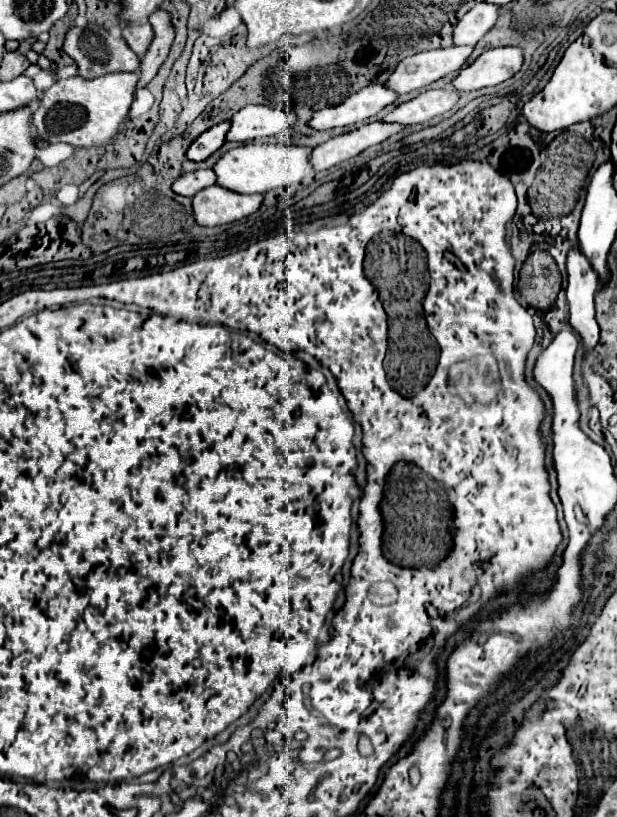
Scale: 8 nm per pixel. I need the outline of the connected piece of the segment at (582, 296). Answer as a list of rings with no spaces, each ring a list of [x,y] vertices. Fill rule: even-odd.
[[[578,244],[568,250],[566,258],[566,274],[568,274],[568,306],[570,306],[570,324],[576,336],[584,342],[586,350],[598,344],[598,322],[594,316],[594,292],[598,288],[598,278],[584,254],[580,254]]]

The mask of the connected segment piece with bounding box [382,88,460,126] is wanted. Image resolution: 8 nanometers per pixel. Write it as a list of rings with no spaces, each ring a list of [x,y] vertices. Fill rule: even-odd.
[[[452,88],[424,90],[416,98],[396,106],[382,120],[402,124],[402,126],[424,124],[424,122],[430,122],[434,116],[440,116],[440,114],[452,110],[452,106],[458,102],[458,98],[460,98],[460,94]],[[452,94],[456,94],[456,98],[452,98]]]

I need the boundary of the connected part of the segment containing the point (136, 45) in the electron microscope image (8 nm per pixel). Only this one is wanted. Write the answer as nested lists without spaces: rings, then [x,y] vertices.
[[[128,24],[122,28],[122,38],[126,40],[132,52],[136,52],[138,56],[144,56],[154,38],[154,32],[150,24]]]

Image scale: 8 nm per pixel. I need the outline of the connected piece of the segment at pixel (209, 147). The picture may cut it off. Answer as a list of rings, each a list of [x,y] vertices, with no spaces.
[[[222,122],[222,124],[212,126],[210,130],[202,132],[202,134],[190,144],[190,148],[186,150],[186,158],[192,160],[192,162],[202,162],[202,160],[206,160],[212,152],[216,152],[216,150],[224,144],[228,128],[230,128],[230,124],[228,124],[228,122]]]

